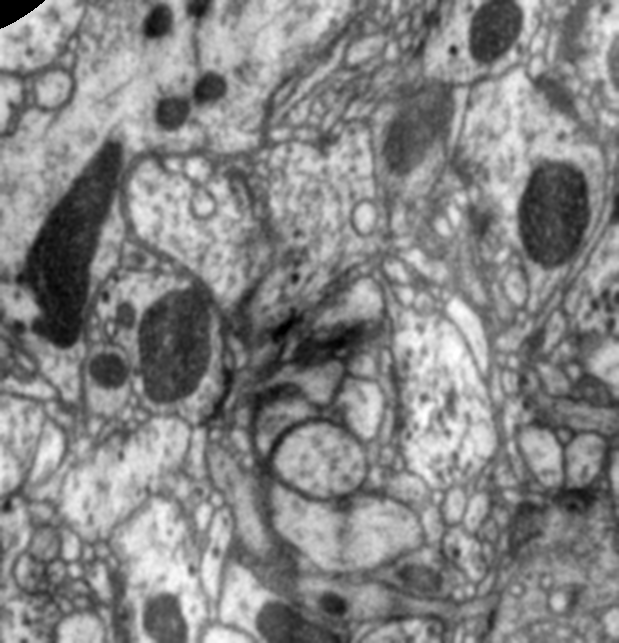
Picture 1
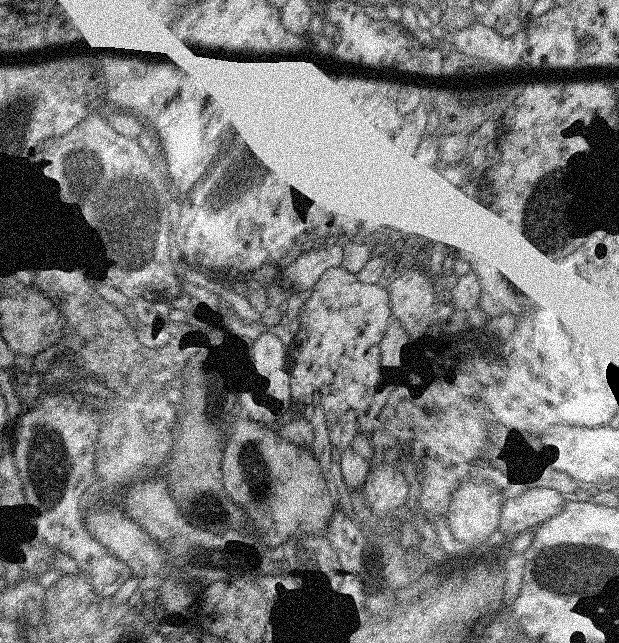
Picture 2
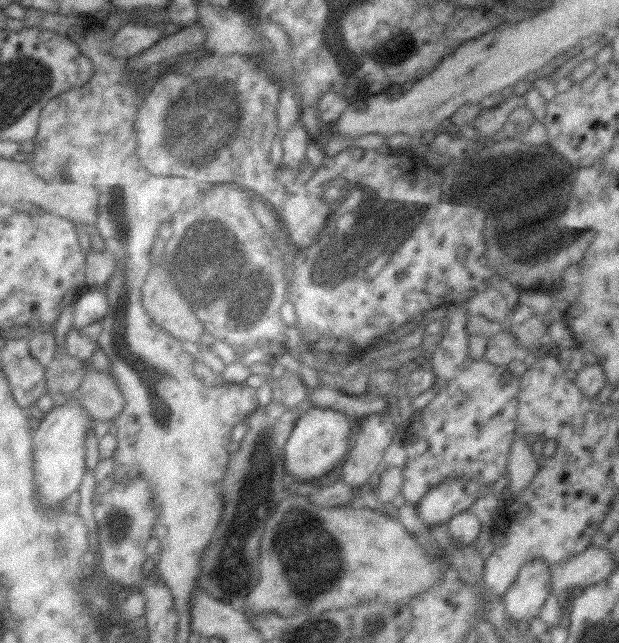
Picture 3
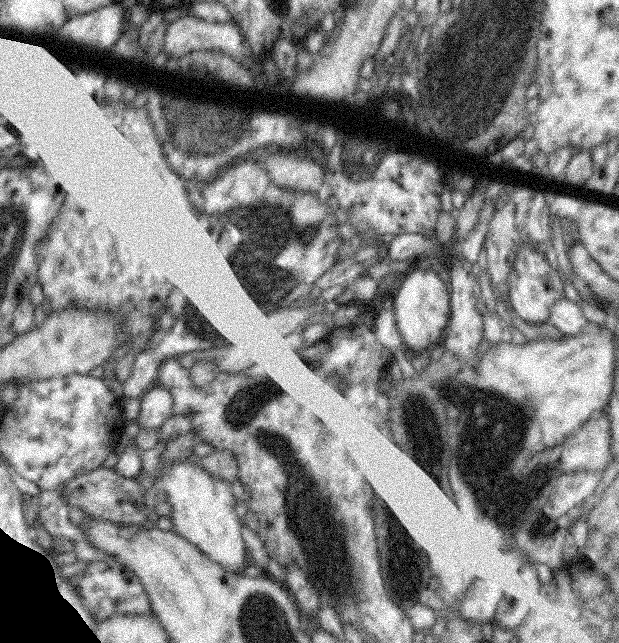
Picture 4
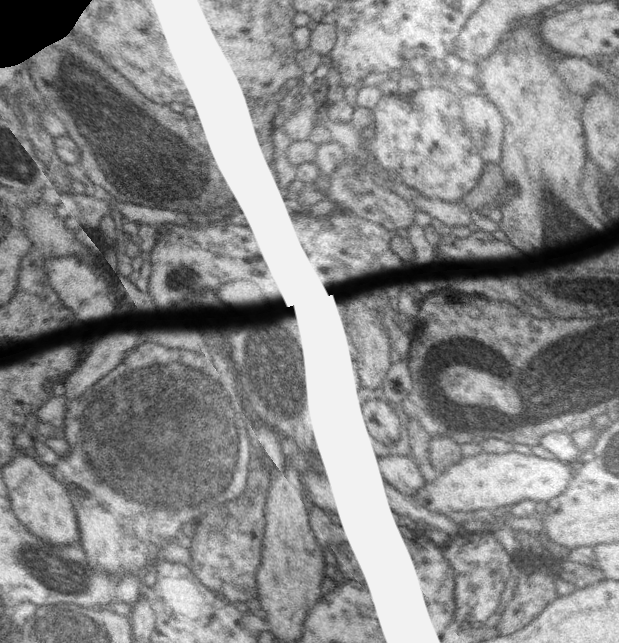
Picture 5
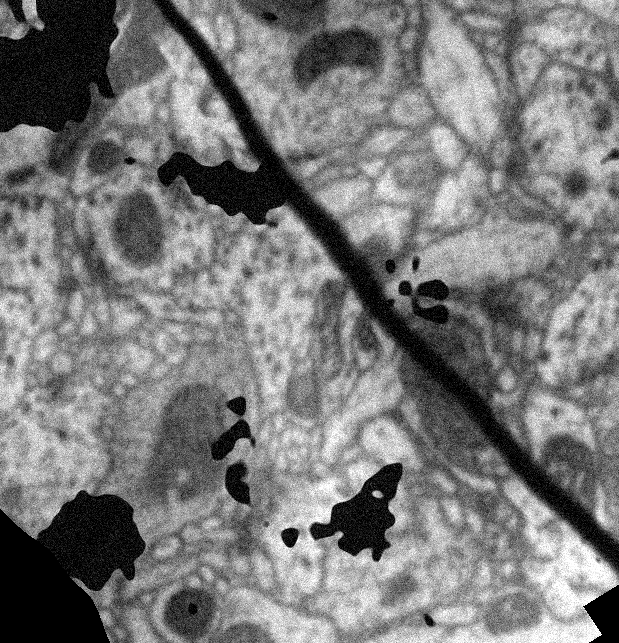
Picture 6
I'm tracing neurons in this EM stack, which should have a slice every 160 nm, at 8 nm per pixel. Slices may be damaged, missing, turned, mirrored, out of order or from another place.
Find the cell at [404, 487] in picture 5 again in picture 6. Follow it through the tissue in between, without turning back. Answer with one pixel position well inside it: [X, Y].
[449, 149]

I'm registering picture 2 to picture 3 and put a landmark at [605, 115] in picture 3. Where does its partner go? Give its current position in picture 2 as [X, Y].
[584, 44]

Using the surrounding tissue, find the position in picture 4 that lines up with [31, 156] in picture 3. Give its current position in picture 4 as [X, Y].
[43, 314]

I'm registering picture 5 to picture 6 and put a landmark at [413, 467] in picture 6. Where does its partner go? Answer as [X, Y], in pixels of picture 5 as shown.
[97, 349]

